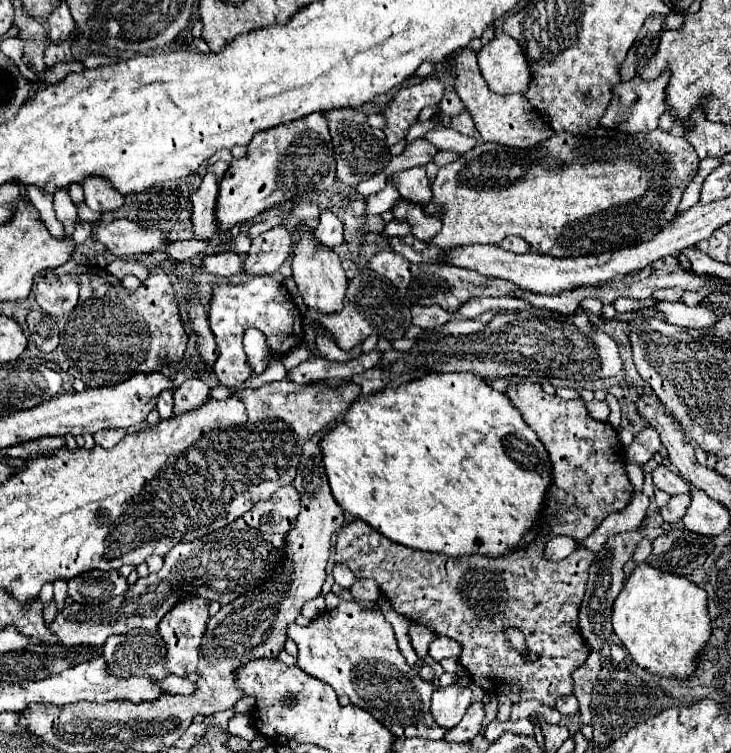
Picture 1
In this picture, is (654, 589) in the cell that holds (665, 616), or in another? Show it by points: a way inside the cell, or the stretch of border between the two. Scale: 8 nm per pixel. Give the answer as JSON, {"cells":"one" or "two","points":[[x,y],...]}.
{"cells":"one","points":[[659,603]]}

